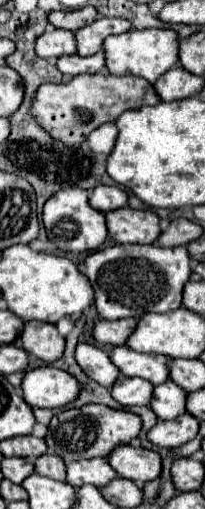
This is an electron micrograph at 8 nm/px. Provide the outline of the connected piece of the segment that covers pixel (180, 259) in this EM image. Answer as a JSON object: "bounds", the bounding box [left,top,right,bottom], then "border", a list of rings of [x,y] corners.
{"bounds":[85,245,189,319],"border":[[[113,245],[103,251],[95,251],[85,259],[85,277],[89,279],[95,293],[95,307],[101,319],[123,319],[123,317],[103,317],[103,315],[135,315],[139,319],[143,313],[167,313],[181,305],[181,291],[189,281],[189,253],[185,247],[157,247],[157,245]]]}

